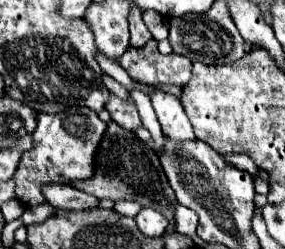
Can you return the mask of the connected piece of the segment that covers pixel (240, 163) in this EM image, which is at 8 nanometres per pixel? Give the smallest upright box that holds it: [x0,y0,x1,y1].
[225,155,259,177]

